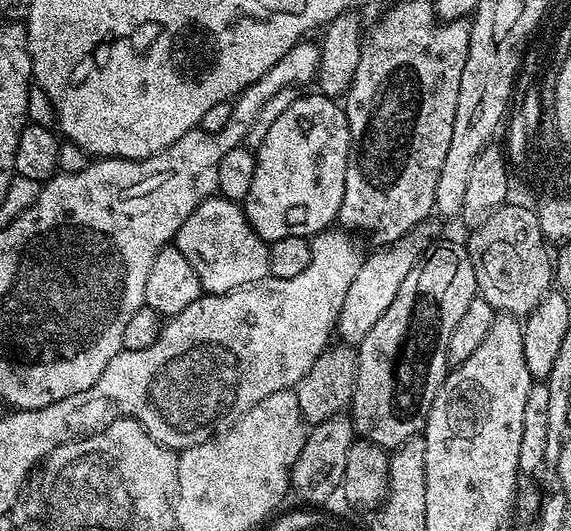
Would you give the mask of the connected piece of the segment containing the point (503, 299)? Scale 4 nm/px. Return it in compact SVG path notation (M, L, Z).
M500 205L476 231L468 234L467 248L469 258L475 267L478 296L487 299L496 312L516 317L526 317L536 309L539 302L552 288L555 269L551 253L545 250L547 238L540 229L537 214L528 205Z

